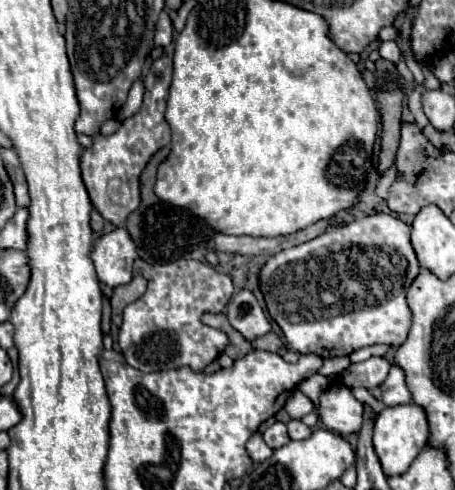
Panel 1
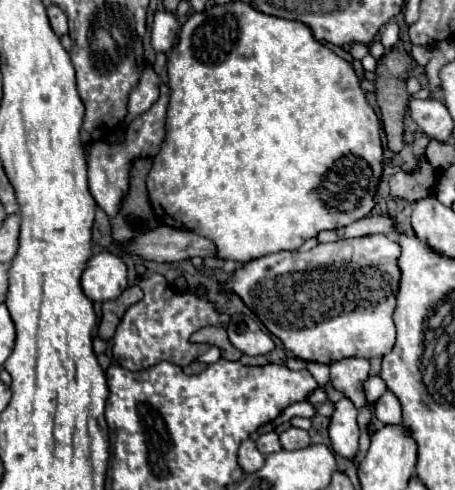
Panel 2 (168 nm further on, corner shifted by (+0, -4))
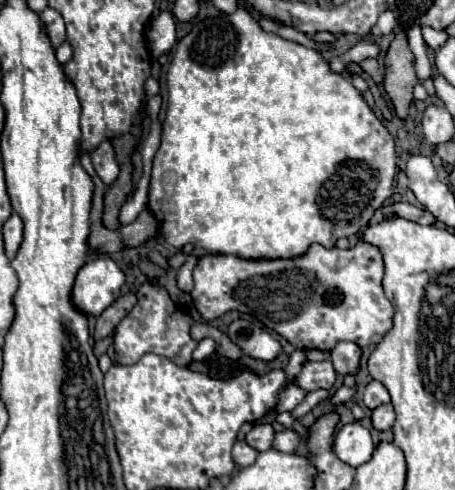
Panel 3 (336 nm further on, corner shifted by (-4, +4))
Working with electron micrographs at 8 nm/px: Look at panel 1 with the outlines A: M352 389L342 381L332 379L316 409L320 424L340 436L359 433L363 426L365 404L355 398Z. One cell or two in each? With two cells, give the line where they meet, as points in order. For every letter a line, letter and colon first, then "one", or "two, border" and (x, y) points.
A: one

